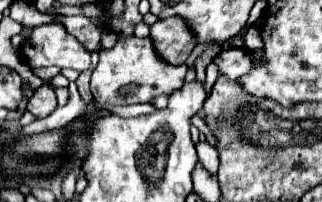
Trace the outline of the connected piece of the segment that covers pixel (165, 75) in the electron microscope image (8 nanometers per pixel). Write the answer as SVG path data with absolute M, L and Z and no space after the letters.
M119 37L113 49L103 49L99 53L99 63L91 75L91 93L93 101L99 105L131 105L131 103L151 103L159 95L171 95L175 89L181 89L185 83L189 67L183 65L167 65L161 61L159 53L155 53L151 39Z

